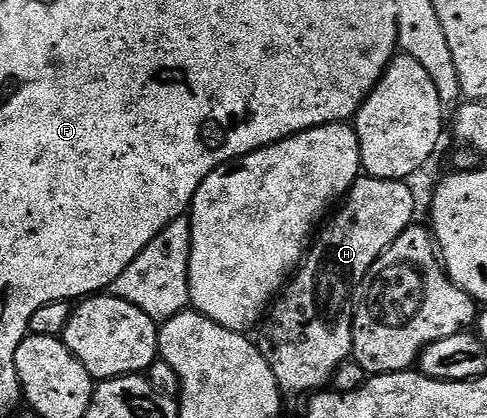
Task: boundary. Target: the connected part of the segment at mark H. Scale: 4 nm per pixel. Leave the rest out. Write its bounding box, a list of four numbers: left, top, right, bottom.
[259,175,417,393]

